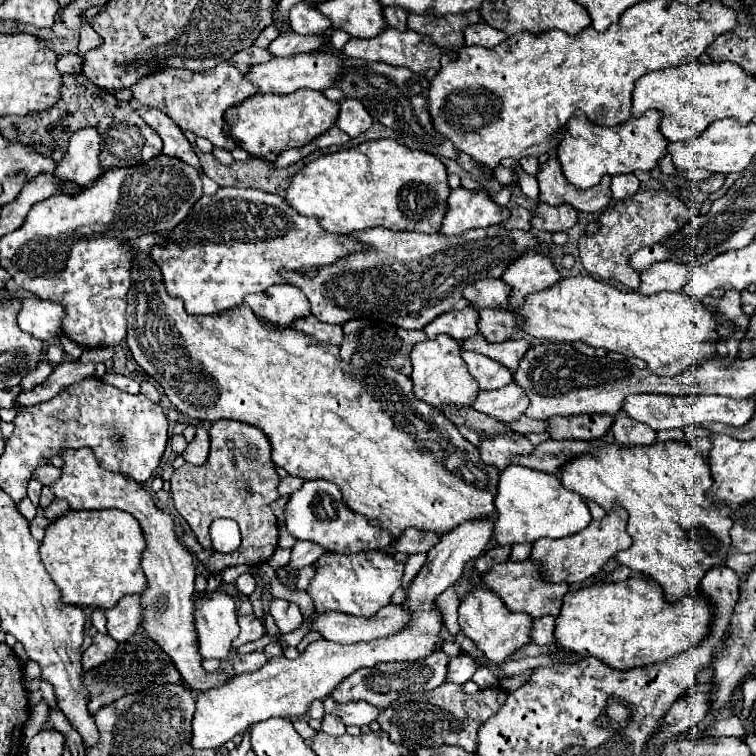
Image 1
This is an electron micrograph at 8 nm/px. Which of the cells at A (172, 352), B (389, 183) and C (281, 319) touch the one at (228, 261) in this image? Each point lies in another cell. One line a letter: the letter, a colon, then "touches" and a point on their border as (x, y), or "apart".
A: touches (179, 296)
B: touches (313, 217)
C: touches (265, 290)

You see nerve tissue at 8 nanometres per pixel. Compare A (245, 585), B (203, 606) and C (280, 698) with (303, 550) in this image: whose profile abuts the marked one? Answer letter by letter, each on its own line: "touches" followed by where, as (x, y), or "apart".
A: apart
B: apart
C: apart

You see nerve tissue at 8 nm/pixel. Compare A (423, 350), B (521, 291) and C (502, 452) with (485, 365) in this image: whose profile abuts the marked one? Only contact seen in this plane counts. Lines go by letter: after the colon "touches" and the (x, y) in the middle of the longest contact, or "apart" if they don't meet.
A: touches (468, 371)
B: apart
C: apart

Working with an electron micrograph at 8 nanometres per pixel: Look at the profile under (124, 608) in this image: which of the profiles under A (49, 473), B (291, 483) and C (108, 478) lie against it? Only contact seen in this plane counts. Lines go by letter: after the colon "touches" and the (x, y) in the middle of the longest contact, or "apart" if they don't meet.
A: apart
B: apart
C: touches (141, 609)

